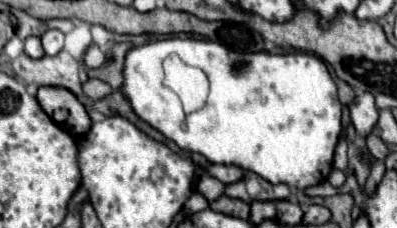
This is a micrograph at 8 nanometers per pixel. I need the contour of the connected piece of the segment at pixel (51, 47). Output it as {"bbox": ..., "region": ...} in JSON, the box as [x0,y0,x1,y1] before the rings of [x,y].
{"bbox":[41,30,65,56],"region":[[[47,30],[43,36],[41,36],[41,42],[43,42],[43,50],[47,56],[55,56],[57,52],[63,50],[63,44],[65,44],[65,36],[61,30]]]}

